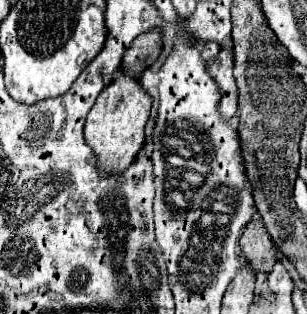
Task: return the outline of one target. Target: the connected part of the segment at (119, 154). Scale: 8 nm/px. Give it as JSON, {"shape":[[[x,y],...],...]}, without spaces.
{"shape":[[[121,72],[109,86],[103,88],[85,124],[85,140],[95,150],[101,172],[123,172],[123,168],[131,164],[131,160],[145,142],[145,124],[151,114],[149,110],[151,96],[133,76]]]}

